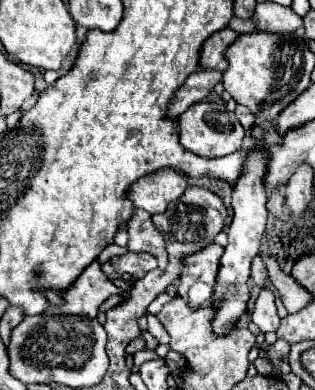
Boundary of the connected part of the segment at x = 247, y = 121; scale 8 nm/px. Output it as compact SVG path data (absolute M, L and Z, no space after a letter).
M238 105L236 107L236 117L238 117L238 121L242 123L242 127L246 129L246 131L250 131L252 129L252 125L256 123L256 117L250 113L250 109L246 109L244 105Z

